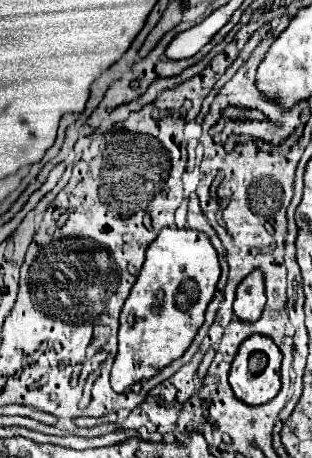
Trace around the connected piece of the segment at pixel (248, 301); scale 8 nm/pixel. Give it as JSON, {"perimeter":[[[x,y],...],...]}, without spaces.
{"perimeter":[[[255,270],[249,274],[239,286],[237,286],[237,298],[233,304],[233,312],[237,318],[253,322],[261,316],[265,306],[265,278],[261,270]]]}

